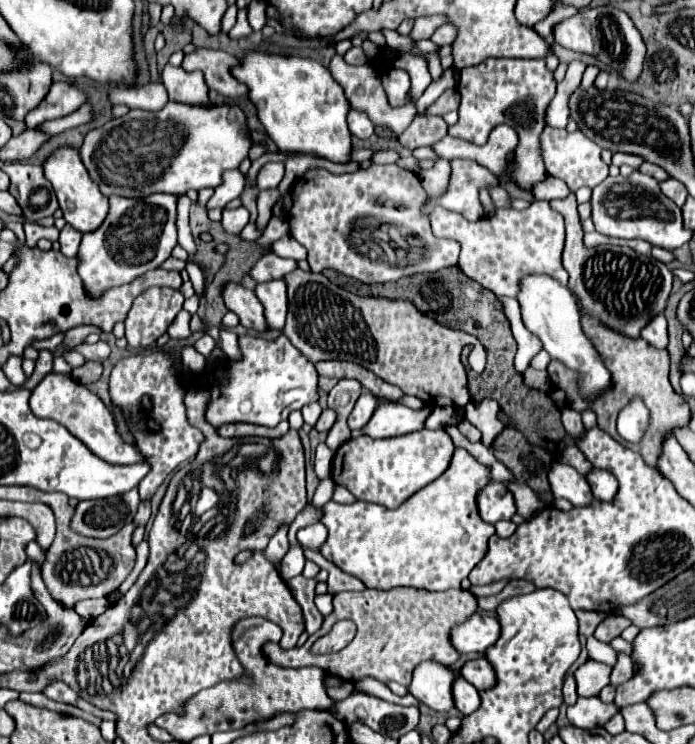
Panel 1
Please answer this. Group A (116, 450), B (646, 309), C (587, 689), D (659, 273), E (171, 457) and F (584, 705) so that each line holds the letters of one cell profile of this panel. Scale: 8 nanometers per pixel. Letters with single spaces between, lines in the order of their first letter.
A
B D
C
E
F

